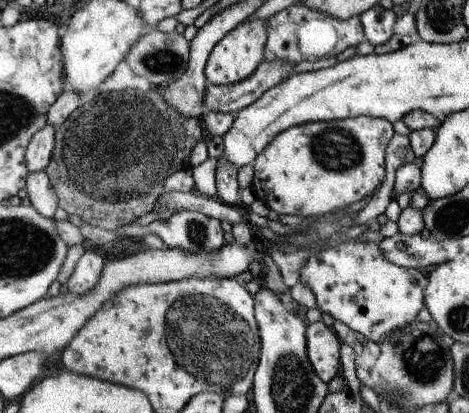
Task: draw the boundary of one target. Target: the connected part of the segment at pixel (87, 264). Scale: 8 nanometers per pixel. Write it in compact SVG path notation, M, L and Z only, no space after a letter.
M84 251L67 279L67 291L76 295L88 293L88 290L96 285L97 277L100 275L104 262L96 253Z

